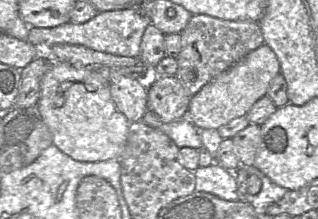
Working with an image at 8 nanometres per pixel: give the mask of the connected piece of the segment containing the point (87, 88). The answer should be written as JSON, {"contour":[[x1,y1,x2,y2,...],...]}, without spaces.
{"contour":[[54,61,41,80,41,94,36,105,52,134,53,144,72,159,100,162,121,157,131,123,117,109,109,80,92,67]]}

